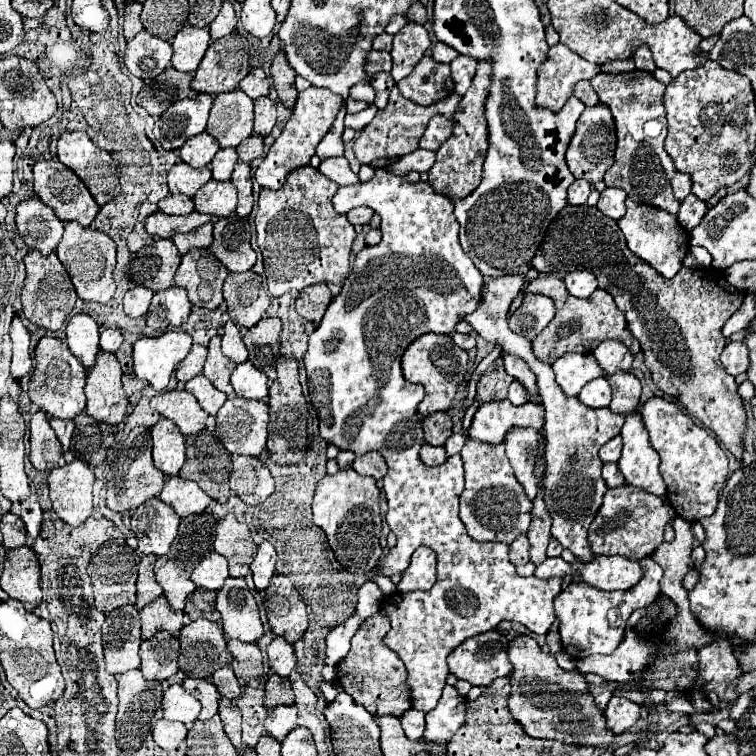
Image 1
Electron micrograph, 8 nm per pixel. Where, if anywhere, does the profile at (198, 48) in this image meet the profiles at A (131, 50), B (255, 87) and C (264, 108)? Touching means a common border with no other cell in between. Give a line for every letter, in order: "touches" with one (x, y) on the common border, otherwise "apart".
A: touches (172, 53)
B: apart
C: apart

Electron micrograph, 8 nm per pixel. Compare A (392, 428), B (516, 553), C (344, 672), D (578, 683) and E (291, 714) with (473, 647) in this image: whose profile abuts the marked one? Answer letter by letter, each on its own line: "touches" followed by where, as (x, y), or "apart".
A: touches (461, 643)
B: apart
C: apart
D: touches (509, 658)
E: apart

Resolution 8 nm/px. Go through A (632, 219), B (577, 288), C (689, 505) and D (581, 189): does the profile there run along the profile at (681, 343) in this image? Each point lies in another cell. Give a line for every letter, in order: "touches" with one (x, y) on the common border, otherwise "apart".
A: touches (642, 259)
B: touches (587, 271)
C: touches (720, 443)
D: touches (576, 205)

